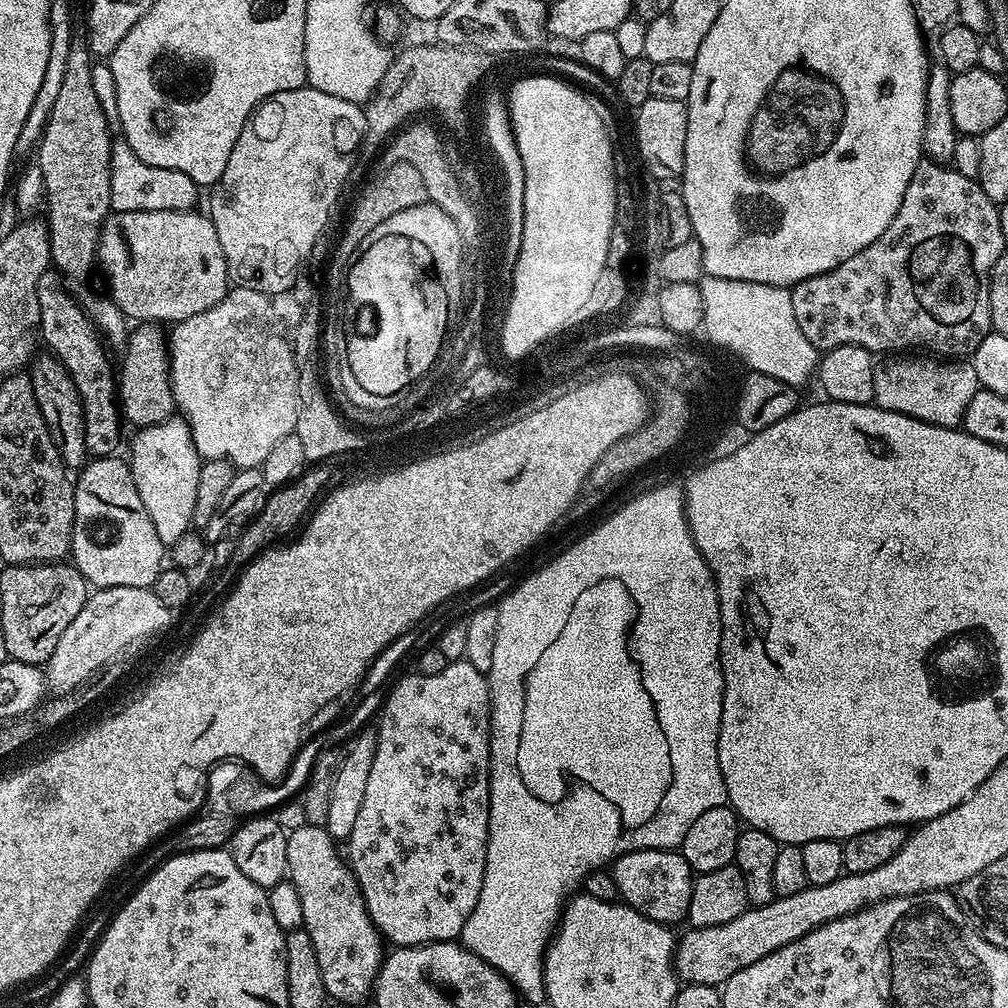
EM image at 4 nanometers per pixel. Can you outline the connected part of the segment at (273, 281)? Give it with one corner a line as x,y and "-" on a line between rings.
295,88
274,94
265,100
255,112
248,118
248,125
238,134
238,142
234,142
234,150
230,150
230,162
226,162
226,170
222,178
211,189
212,209
210,215
214,226
218,230
218,242
222,242
222,254
226,254
226,266
228,275
233,285
250,290
265,292
269,298
276,298
279,292
291,293
297,283
296,275
300,272
300,263
312,252
312,247
320,240
328,219
332,216
332,207
352,172
352,155
359,153
362,148
364,131
366,130
366,118
364,108
354,102
346,102
346,98
334,98
334,94
322,94
317,88

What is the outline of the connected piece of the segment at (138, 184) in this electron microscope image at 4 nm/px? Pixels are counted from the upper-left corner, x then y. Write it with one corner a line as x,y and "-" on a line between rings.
120,138
112,145
112,177
110,194
112,206
117,212
149,212
150,210
170,210
186,212
197,207
198,186
182,170
166,170
162,166
150,166
134,154
127,140

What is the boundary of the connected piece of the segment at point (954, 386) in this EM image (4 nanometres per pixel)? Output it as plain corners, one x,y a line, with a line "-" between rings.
896,354
881,360
884,361
879,361
874,370
877,408
906,414
943,428
963,425
966,406
970,406
970,398
981,389
971,362
964,358
933,358
928,354

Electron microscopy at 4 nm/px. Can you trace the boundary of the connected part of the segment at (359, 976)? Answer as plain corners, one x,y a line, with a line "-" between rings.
301,823
299,828
288,832
286,842
287,879
298,890
302,898
303,931
310,934
314,942
314,954
318,954
318,970
322,970
322,986
326,986
329,997
340,1004
360,1004
373,995
373,984
380,965
386,955
386,941
374,926
362,898
356,876
352,873
347,859
342,858
337,841
332,839
327,828
319,824

